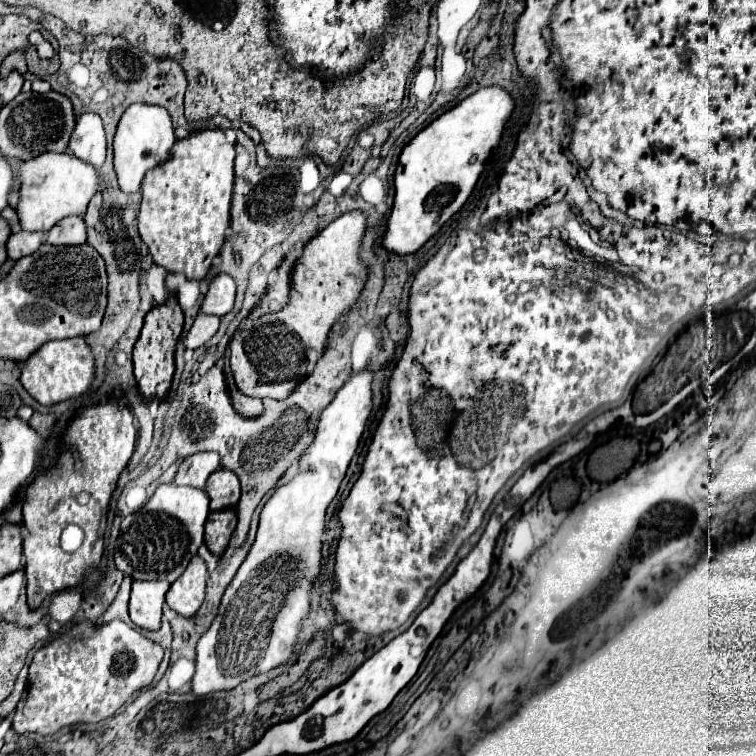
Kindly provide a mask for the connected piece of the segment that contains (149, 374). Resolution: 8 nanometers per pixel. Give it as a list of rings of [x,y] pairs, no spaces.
[[[169,296],[169,300],[163,306],[155,306],[145,316],[141,336],[139,336],[135,350],[133,350],[135,380],[137,380],[137,390],[139,390],[141,398],[163,400],[169,394],[173,372],[175,372],[175,346],[179,342],[181,330],[183,330],[183,312],[181,312],[175,296]]]

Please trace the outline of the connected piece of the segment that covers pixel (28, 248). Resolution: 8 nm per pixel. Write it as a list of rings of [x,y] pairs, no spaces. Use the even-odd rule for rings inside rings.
[[[21,230],[21,232],[9,236],[7,254],[9,254],[11,260],[19,260],[19,258],[29,256],[31,252],[39,250],[39,246],[43,242],[45,242],[45,234],[43,232],[27,232],[27,230]]]

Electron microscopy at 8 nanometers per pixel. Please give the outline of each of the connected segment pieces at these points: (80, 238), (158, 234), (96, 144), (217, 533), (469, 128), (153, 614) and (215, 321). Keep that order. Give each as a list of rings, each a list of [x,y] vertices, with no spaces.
[[[69,216],[47,232],[47,242],[53,246],[77,246],[87,242],[87,226],[81,216]]]
[[[201,130],[201,132],[193,132],[189,138],[177,140],[177,144],[173,146],[173,158],[167,160],[165,164],[149,170],[149,174],[143,180],[143,200],[141,200],[141,212],[139,212],[139,234],[141,240],[149,246],[149,254],[153,256],[153,262],[157,266],[163,266],[167,272],[181,272],[185,274],[189,280],[203,280],[207,270],[211,268],[213,258],[219,254],[223,242],[225,242],[225,230],[229,228],[229,210],[231,210],[231,194],[233,194],[233,184],[235,184],[235,170],[233,170],[233,162],[235,162],[235,144],[227,142],[225,132],[223,130]]]
[[[89,112],[89,114],[79,116],[77,126],[69,140],[69,152],[93,164],[95,168],[99,168],[105,162],[107,138],[105,138],[103,120],[99,114]]]
[[[233,508],[211,512],[205,524],[205,546],[209,552],[221,556],[235,532],[237,526],[237,516]]]
[[[483,86],[423,128],[401,152],[395,198],[383,246],[397,254],[417,252],[467,202],[493,148],[499,146],[515,100],[501,86]]]
[[[165,580],[155,582],[133,582],[129,614],[131,620],[143,630],[161,628],[161,614],[165,604],[165,594],[171,588]]]
[[[199,312],[191,330],[189,330],[189,334],[187,334],[187,338],[185,338],[185,346],[195,350],[195,348],[203,346],[205,342],[209,342],[215,336],[215,332],[219,330],[219,322],[221,322],[219,316]]]

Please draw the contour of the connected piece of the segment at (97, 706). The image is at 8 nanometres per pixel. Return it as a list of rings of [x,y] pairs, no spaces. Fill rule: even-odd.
[[[113,620],[105,626],[94,626],[83,622],[83,624],[75,624],[72,632],[74,635],[61,634],[59,638],[51,640],[33,656],[33,662],[29,666],[27,686],[13,716],[13,730],[19,736],[25,732],[49,736],[73,724],[83,724],[83,722],[97,724],[109,718],[135,692],[147,688],[153,682],[157,668],[163,660],[163,648],[157,642],[151,642],[139,630],[127,626],[121,620]]]

